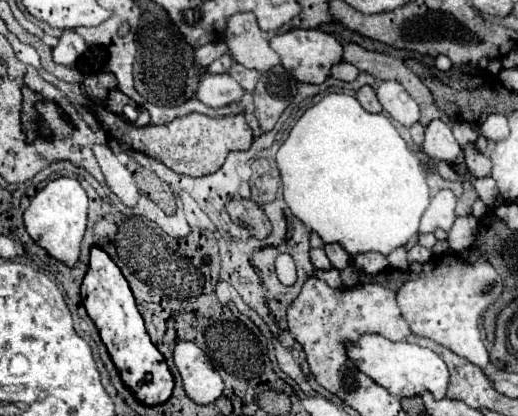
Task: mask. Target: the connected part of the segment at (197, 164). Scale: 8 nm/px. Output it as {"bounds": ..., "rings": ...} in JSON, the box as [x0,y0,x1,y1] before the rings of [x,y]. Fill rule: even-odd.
{"bounds":[93,106,253,176],"rings":[[[95,106],[93,112],[95,112],[97,120],[101,122],[101,126],[107,132],[111,130],[113,138],[119,138],[121,142],[129,144],[137,152],[143,152],[147,156],[161,160],[167,168],[175,170],[177,174],[187,174],[187,176],[213,174],[221,168],[221,164],[225,162],[225,158],[231,150],[249,150],[249,146],[253,144],[251,128],[241,114],[225,116],[225,118],[187,114],[183,118],[175,118],[169,124],[161,124],[161,126],[149,124],[149,126],[139,128],[139,126],[133,126],[131,122],[123,120],[121,116],[115,116],[113,112],[109,112],[103,106]]]}

